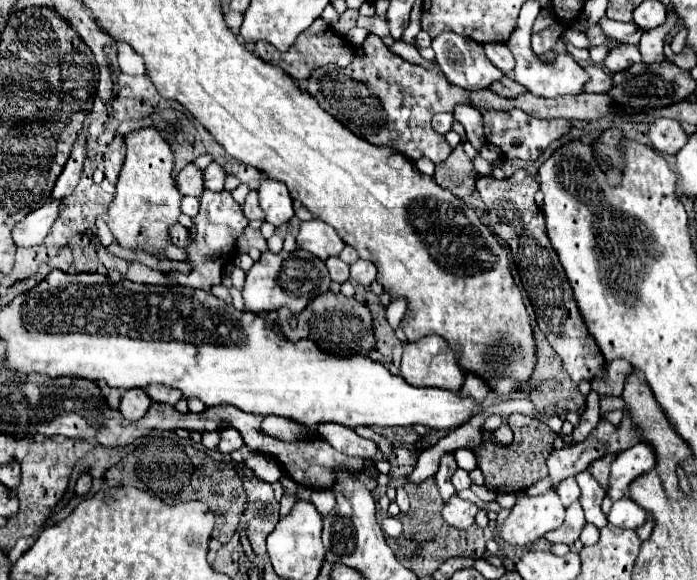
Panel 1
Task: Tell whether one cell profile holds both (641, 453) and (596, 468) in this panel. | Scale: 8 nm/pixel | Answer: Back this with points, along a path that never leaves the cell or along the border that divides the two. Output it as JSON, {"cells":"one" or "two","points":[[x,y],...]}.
{"cells":"two","points":[[606,492],[609,489],[611,465],[614,464],[615,459],[618,457],[618,454]]}

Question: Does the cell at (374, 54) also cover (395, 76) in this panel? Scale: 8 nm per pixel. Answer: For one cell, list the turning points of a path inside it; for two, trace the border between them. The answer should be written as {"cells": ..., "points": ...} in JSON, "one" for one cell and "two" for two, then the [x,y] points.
{"cells":"one","points":[[392,68]]}

